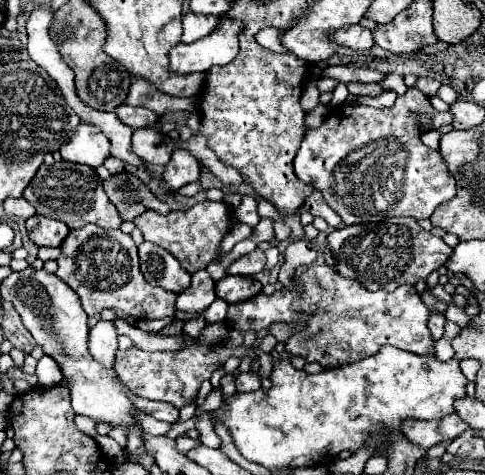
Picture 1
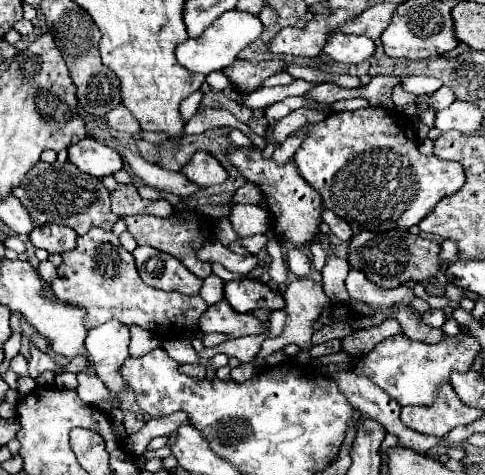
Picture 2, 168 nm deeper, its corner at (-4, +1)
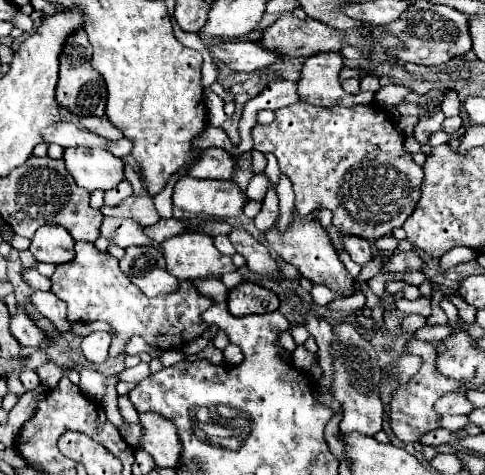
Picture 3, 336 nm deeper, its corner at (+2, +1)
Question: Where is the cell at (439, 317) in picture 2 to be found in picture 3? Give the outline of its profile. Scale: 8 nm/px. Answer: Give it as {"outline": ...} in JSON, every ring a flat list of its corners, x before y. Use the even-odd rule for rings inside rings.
{"outline":[[420,296,418,300,414,300,414,302,398,302,396,304,398,306,398,310,400,312,404,312,404,314,420,314,420,316,430,316,430,312,432,312,432,308,430,308,430,298,426,298,426,296]]}

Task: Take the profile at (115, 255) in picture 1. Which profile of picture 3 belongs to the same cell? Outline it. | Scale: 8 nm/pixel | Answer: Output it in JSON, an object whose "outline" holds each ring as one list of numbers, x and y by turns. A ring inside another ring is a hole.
{"outline":[[76,242,76,258,70,264,56,266,52,276,52,292,68,304,70,322,94,322,102,320,114,326,116,338,112,340,110,356,124,354,124,344,130,336,142,336,156,350,182,350,184,344,204,334,208,324,202,320,202,312,214,304,214,300,204,298,194,284,184,282,184,290,176,296,166,298,146,298,118,268,118,260,108,252,100,252,92,242]]}

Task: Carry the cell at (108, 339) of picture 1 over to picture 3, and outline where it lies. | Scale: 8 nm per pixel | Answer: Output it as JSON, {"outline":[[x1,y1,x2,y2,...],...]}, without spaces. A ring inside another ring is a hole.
{"outline":[[92,332,82,340,82,352,92,364,102,364,108,358,110,342,112,338,108,332]]}

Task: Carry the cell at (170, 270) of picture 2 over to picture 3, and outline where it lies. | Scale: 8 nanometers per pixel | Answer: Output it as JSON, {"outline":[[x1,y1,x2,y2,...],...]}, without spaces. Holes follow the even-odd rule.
{"outline":[[130,246,120,260,122,272,148,298,178,290,180,280,168,274,164,256,158,246]]}

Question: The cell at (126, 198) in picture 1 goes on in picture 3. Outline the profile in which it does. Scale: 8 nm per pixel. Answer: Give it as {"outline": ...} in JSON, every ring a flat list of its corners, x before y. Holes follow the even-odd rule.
{"outline":[[140,194,140,196,130,196,126,198,122,204,108,208,102,206,100,210,104,216,114,216,114,218,130,218,134,222,138,222,140,226,152,226,160,220,154,202,148,194]]}

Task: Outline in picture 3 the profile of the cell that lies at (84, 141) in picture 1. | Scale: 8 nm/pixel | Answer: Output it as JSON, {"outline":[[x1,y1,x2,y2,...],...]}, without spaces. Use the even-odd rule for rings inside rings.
{"outline":[[66,148,64,162,80,188,110,190,124,180,124,164,102,148]]}

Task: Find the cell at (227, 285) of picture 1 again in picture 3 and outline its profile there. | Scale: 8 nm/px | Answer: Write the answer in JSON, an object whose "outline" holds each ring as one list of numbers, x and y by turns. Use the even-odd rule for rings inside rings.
{"outline":[[242,282,228,296,228,310,232,316,250,316,250,314,266,314,278,310,280,300,272,290,266,290,258,284]]}

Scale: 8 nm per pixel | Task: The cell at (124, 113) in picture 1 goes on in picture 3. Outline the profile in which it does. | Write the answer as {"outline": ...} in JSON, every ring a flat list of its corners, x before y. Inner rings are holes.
{"outline":[[96,116,80,118,80,124,82,124,82,128,90,130,96,136,102,136,108,140,120,140,122,138,122,132,116,126,112,126,112,122,108,118,96,118]]}

